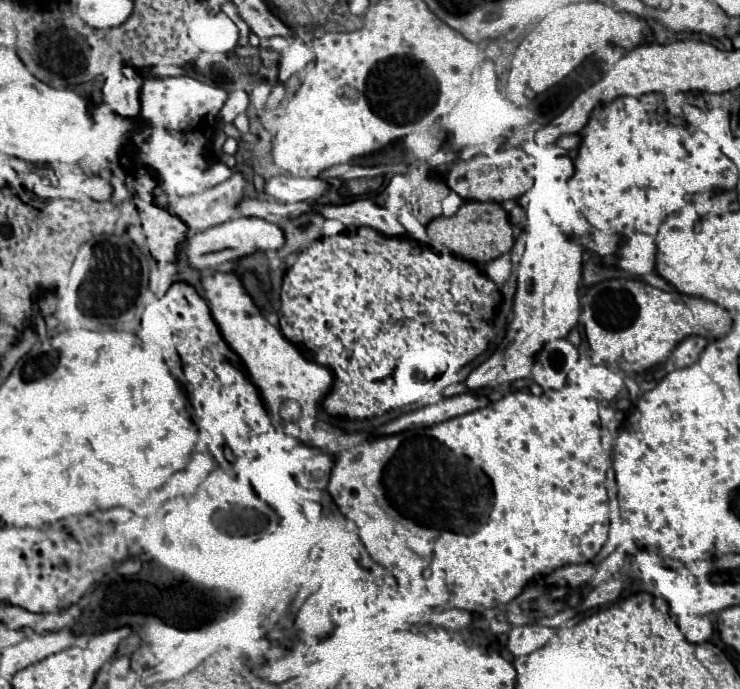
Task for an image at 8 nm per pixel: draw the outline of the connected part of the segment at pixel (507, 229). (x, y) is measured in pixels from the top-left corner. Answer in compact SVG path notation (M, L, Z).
M464 202L454 216L438 216L428 226L428 238L434 248L446 248L450 254L462 256L466 260L474 260L478 264L486 264L492 258L512 250L514 246L514 228L508 220L508 212L496 202Z

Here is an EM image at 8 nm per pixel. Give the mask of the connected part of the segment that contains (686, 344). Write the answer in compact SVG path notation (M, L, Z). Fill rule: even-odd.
M690 336L690 338L682 340L682 342L676 346L676 350L672 352L674 364L676 364L678 368L684 368L684 366L694 364L694 362L698 360L700 352L706 348L706 344L708 344L708 342L706 342L706 338L702 338L702 336Z

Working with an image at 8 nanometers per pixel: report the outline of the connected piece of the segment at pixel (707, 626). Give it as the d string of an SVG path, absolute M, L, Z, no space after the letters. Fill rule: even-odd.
M690 616L682 622L680 628L682 628L682 634L694 644L710 640L710 636L714 632L714 624L712 624L710 616Z

